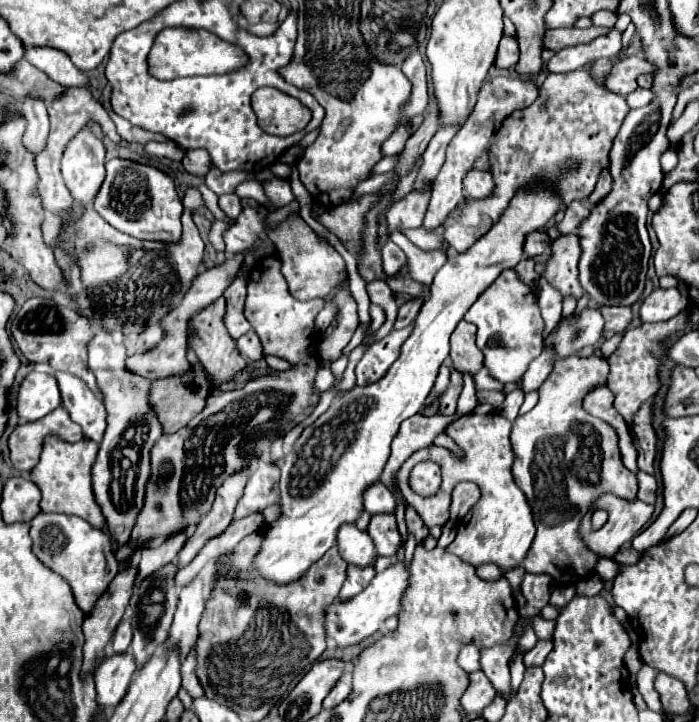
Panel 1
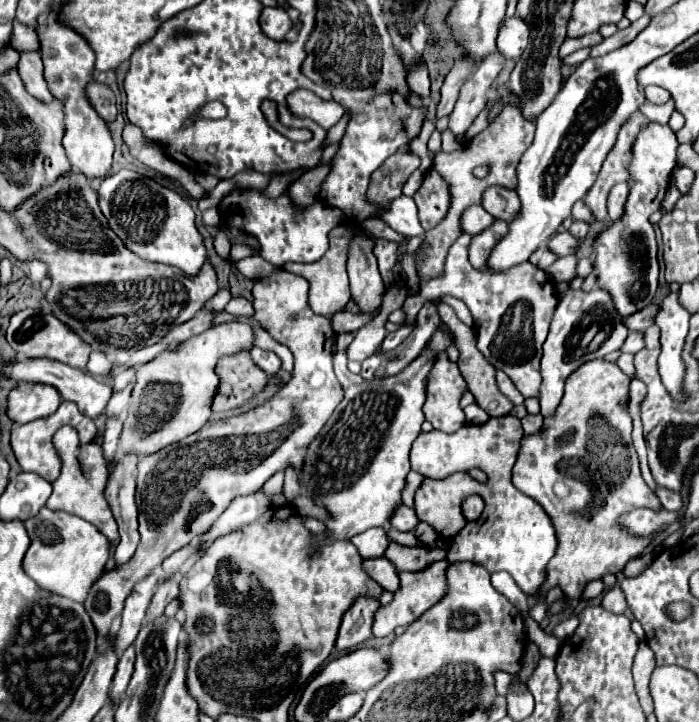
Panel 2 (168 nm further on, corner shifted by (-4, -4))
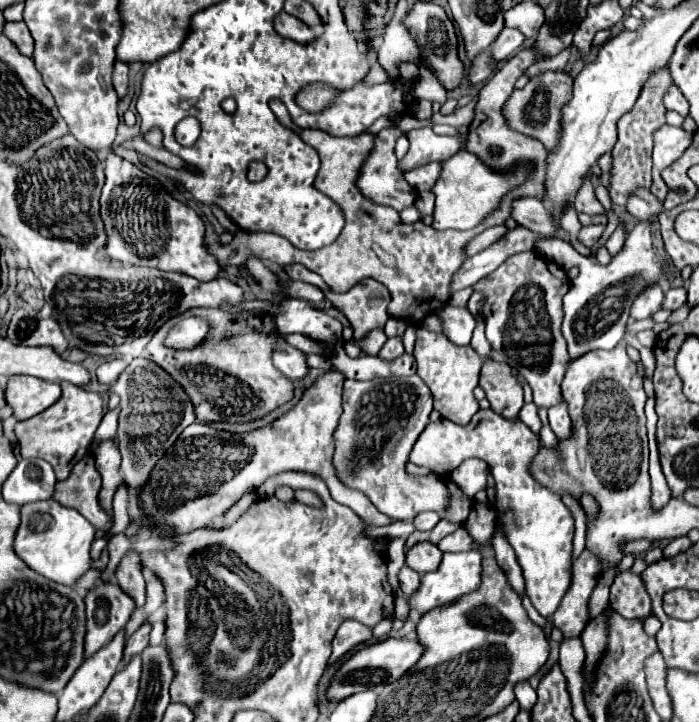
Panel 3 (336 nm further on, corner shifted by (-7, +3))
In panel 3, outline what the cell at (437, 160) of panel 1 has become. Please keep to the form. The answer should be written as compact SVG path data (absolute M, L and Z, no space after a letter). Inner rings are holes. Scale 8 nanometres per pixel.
M503 28L499 38L491 46L491 56L501 62L507 60L515 50L519 50L525 42L525 36L517 28Z

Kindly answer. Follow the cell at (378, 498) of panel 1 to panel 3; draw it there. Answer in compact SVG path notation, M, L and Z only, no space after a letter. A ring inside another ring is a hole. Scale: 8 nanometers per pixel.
M421 512L415 520L413 520L413 524L415 524L415 528L417 530L431 530L431 528L435 528L435 524L441 520L441 516L437 514L437 512Z

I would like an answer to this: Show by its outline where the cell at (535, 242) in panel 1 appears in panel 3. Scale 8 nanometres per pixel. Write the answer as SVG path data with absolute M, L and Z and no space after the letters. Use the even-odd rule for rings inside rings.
M599 224L599 226L583 226L581 232L579 232L579 240L585 244L585 246L593 246L605 232L605 224Z

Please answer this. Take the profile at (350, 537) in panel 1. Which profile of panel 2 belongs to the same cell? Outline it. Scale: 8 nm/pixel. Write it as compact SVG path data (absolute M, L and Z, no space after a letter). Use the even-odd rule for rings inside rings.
M386 557L364 559L364 571L368 571L368 575L372 575L372 579L376 579L376 583L380 583L380 587L384 587L388 591L398 589L398 571Z

